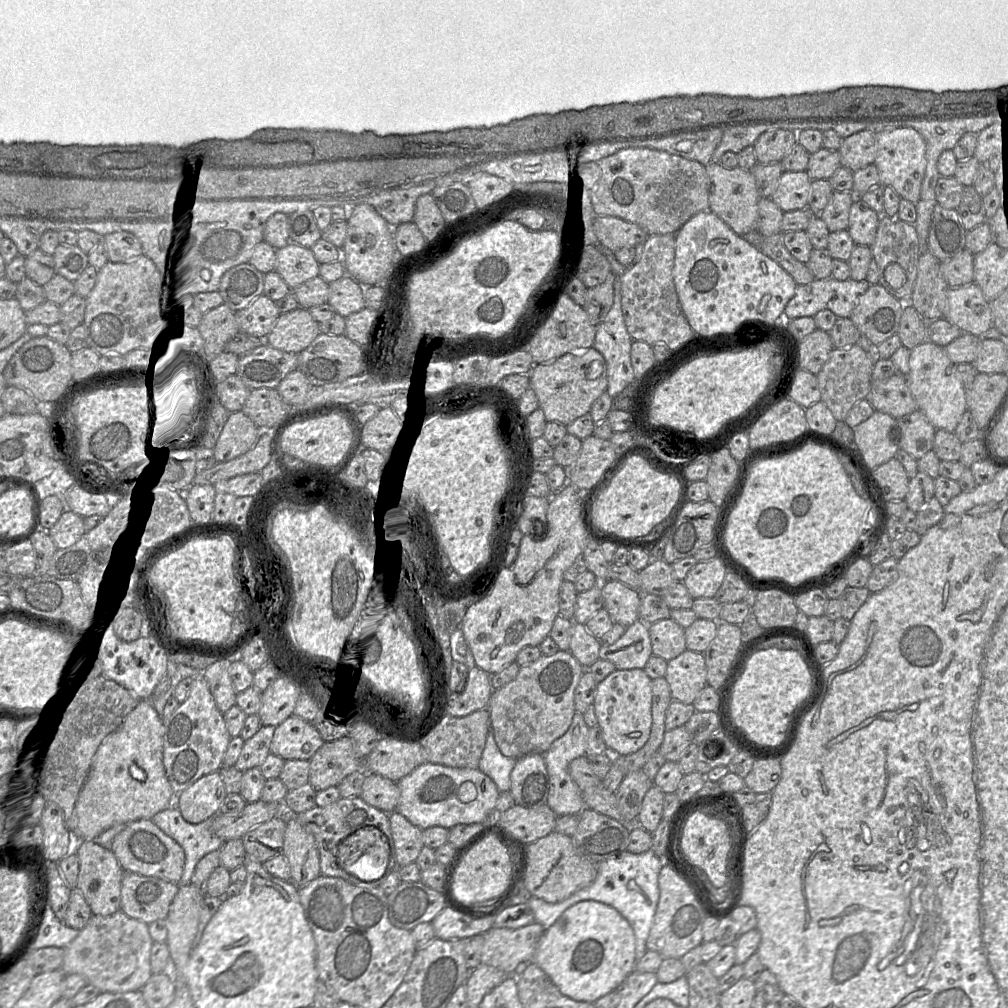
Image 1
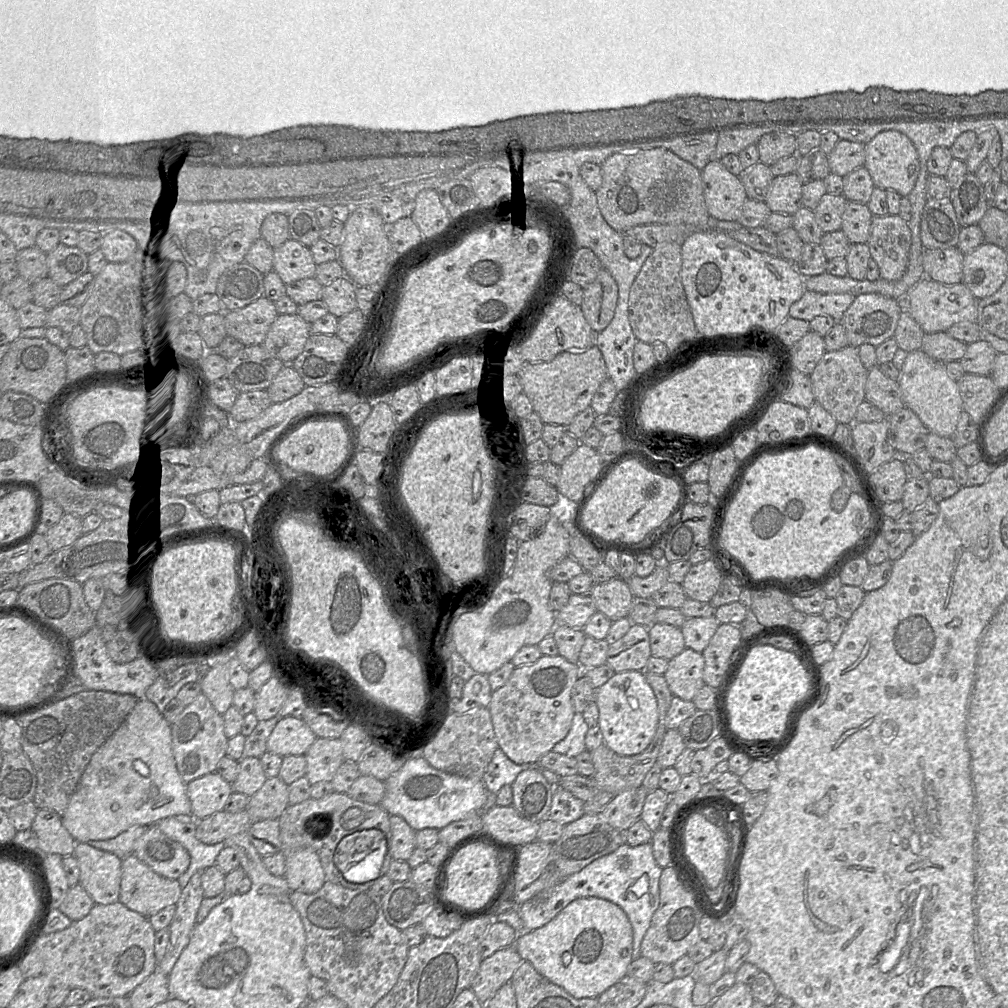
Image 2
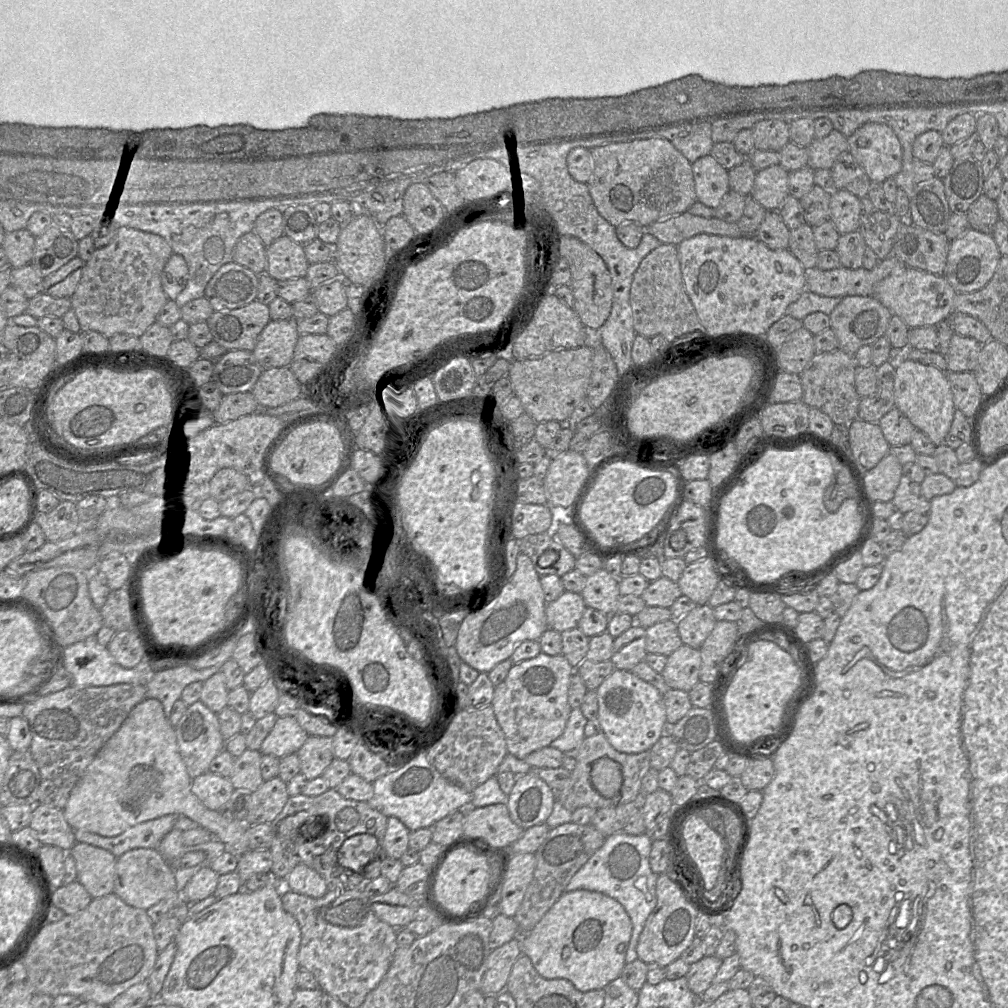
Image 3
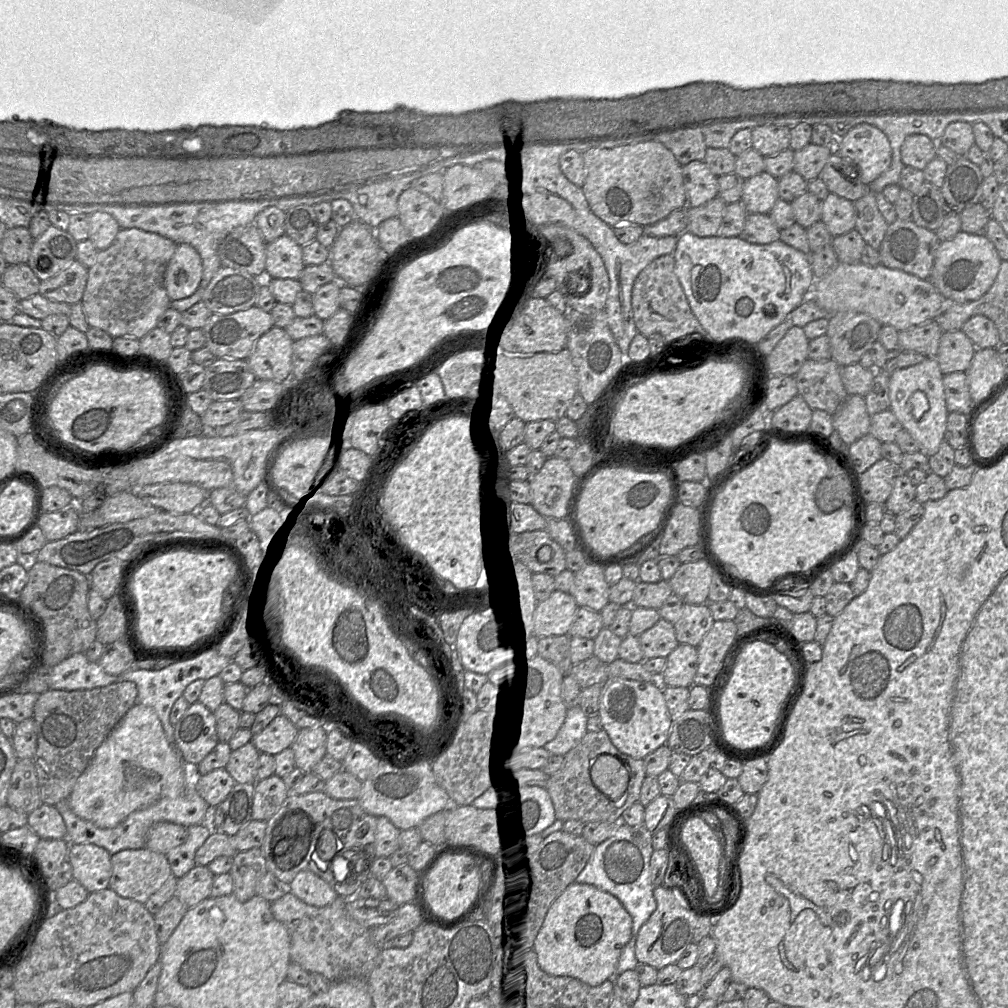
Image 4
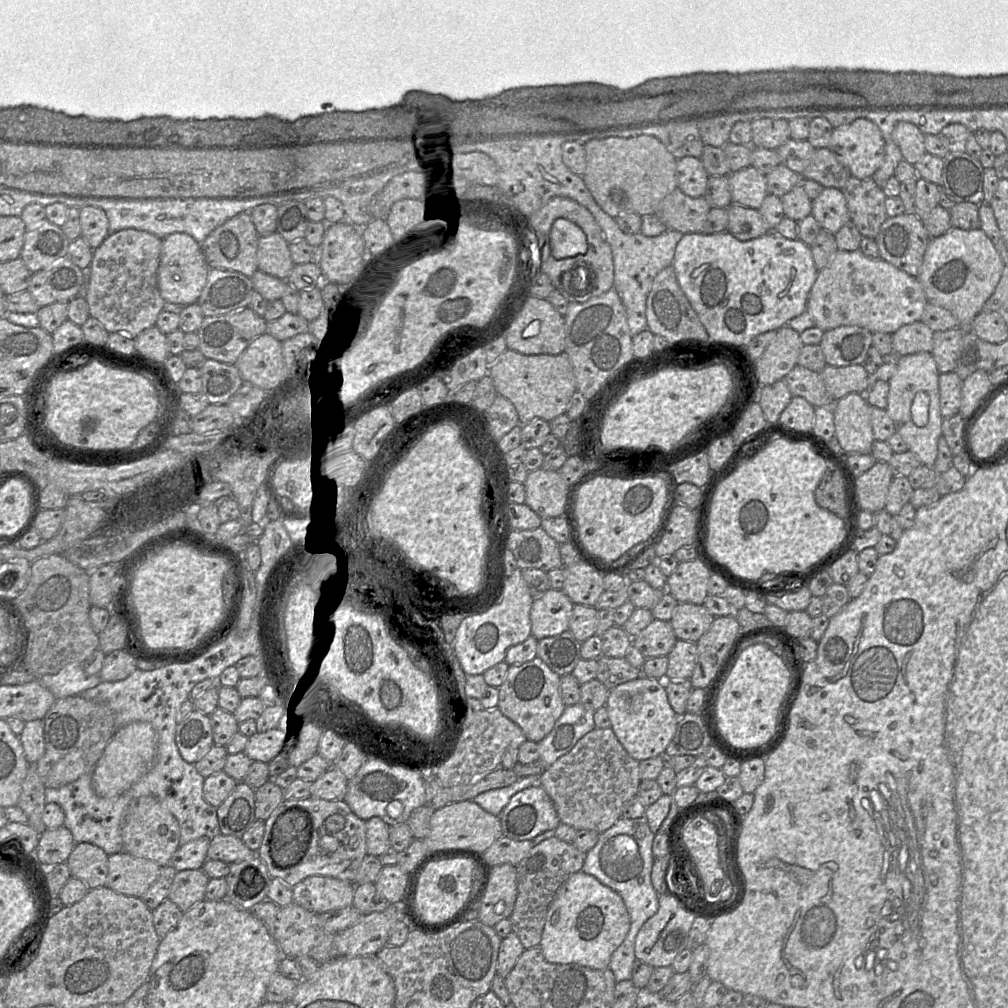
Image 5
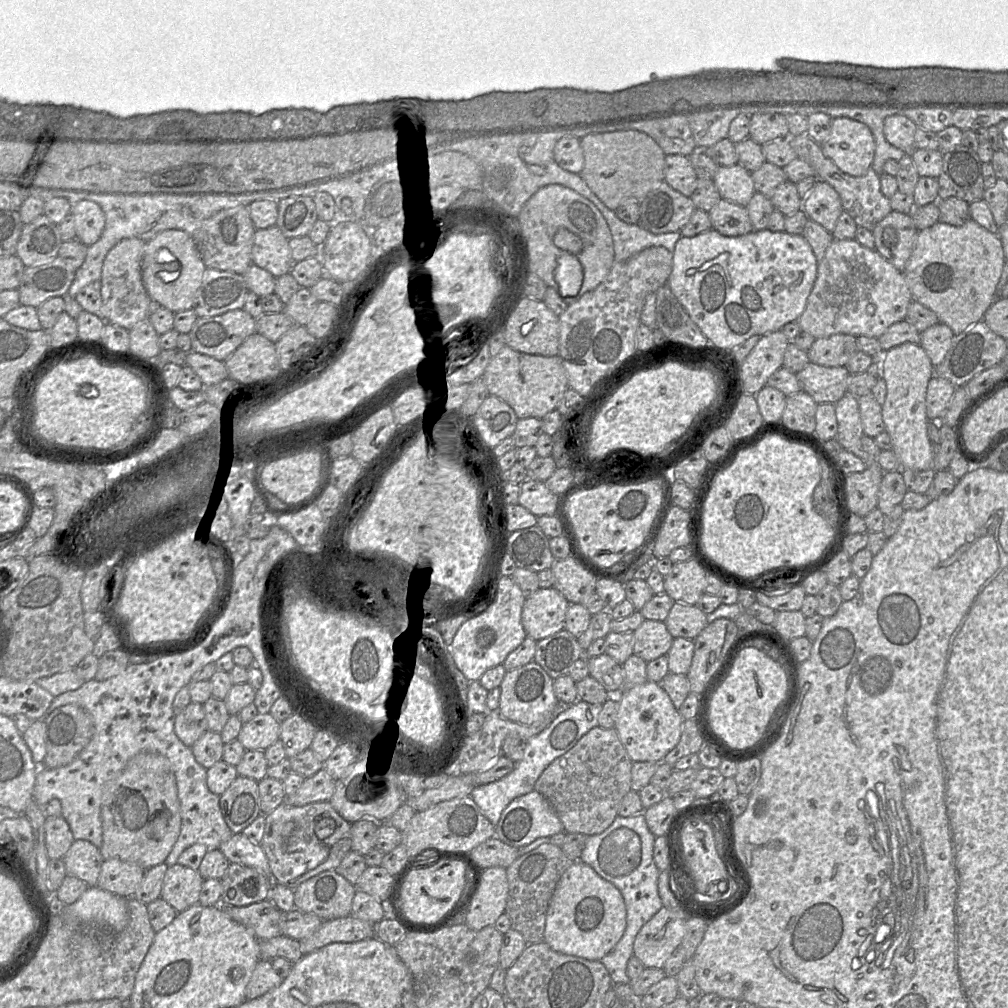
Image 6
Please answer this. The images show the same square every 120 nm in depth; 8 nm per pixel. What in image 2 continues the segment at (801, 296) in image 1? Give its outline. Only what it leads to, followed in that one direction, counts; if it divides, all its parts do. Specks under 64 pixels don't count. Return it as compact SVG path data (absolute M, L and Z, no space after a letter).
M806 289L802 297L791 305L789 316L810 322L819 315L829 315L837 322L855 297L850 293L826 294Z

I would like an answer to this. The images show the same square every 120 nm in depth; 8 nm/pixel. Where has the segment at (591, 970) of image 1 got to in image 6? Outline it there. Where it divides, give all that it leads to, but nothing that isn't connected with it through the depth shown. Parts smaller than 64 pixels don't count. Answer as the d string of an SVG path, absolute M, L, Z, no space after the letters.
M581 862L574 863L562 874L558 881L546 914L543 941L554 951L600 961L622 938L626 929L626 905L620 890L602 878L591 866Z

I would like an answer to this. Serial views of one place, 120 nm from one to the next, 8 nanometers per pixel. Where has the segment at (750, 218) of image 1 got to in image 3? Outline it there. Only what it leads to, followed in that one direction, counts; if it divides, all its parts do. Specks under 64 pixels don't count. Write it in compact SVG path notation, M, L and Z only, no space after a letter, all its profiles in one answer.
M710 155L692 165L696 201L716 210L730 192L729 172Z

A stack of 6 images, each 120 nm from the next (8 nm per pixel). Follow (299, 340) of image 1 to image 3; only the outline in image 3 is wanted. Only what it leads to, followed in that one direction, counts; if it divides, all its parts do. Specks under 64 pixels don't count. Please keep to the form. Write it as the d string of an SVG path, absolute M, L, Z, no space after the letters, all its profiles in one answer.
M294 318L271 320L259 335L252 353L263 371L289 367L299 337L297 321Z

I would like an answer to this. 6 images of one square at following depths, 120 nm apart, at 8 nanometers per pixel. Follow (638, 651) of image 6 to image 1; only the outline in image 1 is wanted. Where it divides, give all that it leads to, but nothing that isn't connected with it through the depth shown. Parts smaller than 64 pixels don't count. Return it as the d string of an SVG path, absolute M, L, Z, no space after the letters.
M671 618L660 619L648 624L652 654L669 661L686 648L685 628Z

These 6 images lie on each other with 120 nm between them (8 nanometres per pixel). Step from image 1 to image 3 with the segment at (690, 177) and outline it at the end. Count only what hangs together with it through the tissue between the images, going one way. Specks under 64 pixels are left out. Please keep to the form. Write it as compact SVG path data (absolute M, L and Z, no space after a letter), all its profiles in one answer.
M660 140L612 143L590 150L592 174L586 183L598 213L611 225L635 223L647 228L653 223L687 212L696 202L692 166L670 145Z

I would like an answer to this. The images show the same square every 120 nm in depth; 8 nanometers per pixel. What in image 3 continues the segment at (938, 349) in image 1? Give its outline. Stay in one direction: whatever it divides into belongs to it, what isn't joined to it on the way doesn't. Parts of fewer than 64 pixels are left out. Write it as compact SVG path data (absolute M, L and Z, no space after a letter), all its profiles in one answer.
M902 357L896 362L894 405L935 445L943 444L956 410L946 372L935 366Z

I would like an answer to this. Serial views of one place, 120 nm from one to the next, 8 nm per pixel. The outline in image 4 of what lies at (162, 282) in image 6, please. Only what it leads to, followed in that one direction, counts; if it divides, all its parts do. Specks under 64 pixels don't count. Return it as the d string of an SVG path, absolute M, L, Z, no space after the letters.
M177 244L165 271L165 288L172 301L191 296L199 288L203 273L200 254L189 244Z

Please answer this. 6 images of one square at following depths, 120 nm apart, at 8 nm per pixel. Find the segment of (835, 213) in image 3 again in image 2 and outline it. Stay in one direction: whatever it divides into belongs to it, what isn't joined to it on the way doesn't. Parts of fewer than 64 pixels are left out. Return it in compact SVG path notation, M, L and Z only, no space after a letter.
M849 201L843 214L841 230L850 243L866 243L870 237L873 214L867 205Z

